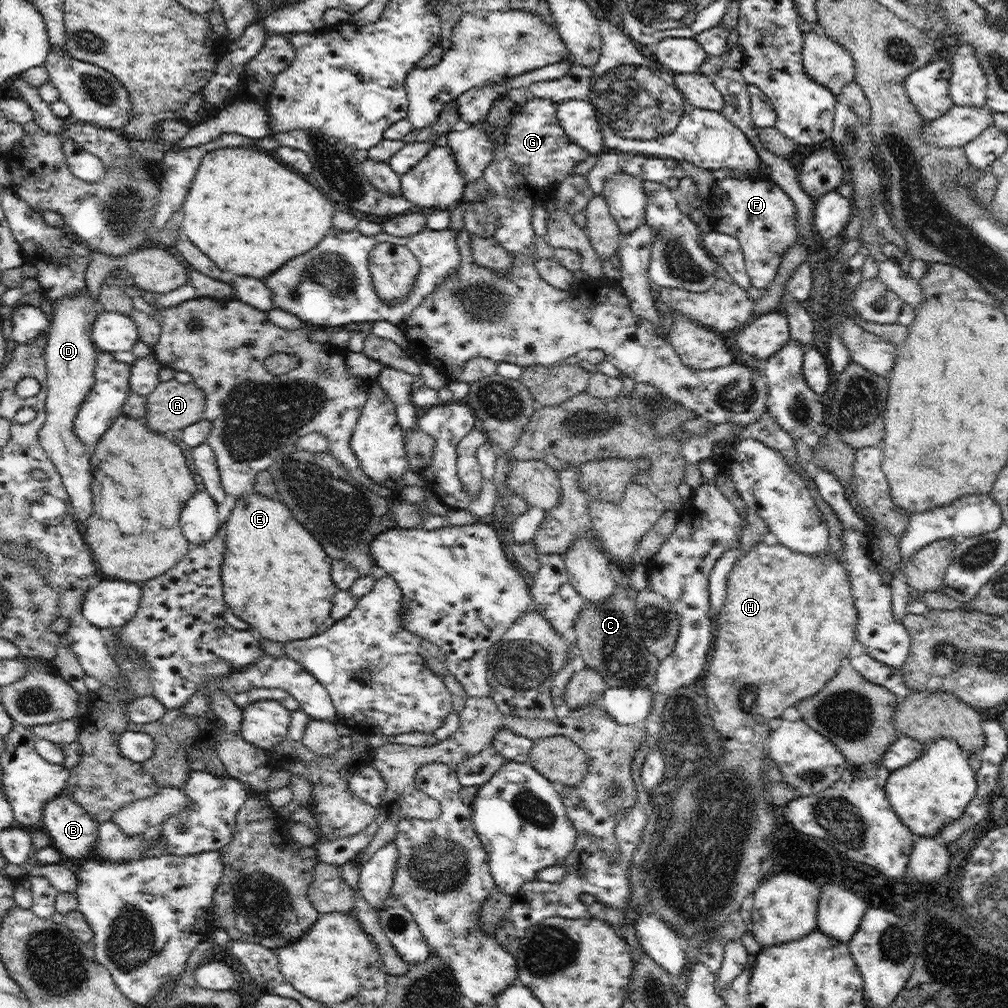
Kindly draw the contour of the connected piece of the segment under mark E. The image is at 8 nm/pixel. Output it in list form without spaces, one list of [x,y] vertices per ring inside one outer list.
[[[254,491],[235,501],[225,523],[225,551],[221,566],[223,599],[231,611],[250,625],[250,630],[259,637],[286,644],[291,640],[310,638],[316,628],[330,616],[332,598],[336,586],[330,580],[330,556],[318,544],[318,540],[294,520],[290,507],[279,498],[269,497]]]

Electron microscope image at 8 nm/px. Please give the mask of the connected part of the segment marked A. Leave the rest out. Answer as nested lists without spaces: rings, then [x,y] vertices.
[[[175,379],[159,382],[146,396],[149,430],[162,435],[181,430],[203,419],[207,396],[193,381],[182,384]]]

